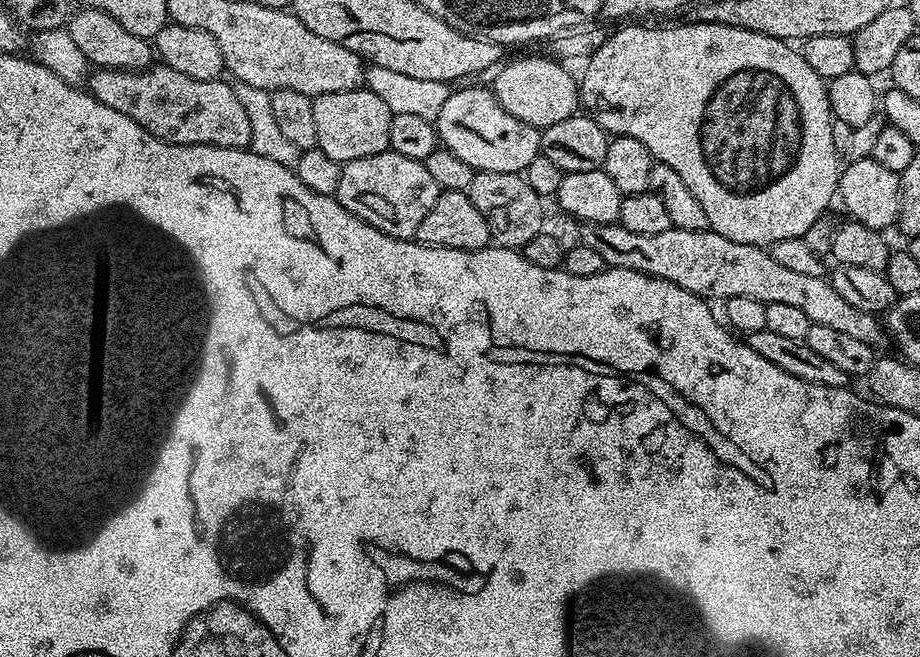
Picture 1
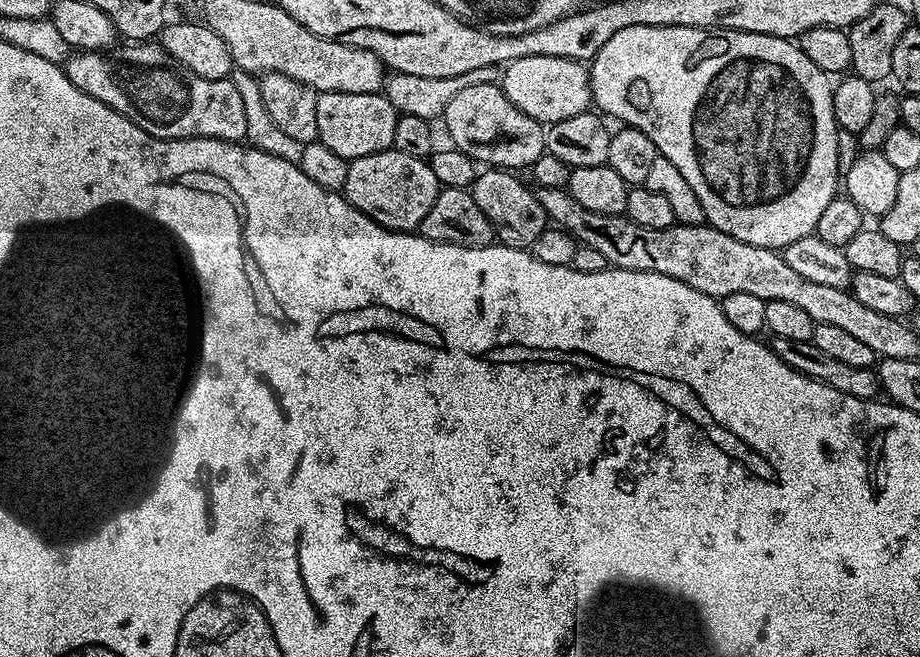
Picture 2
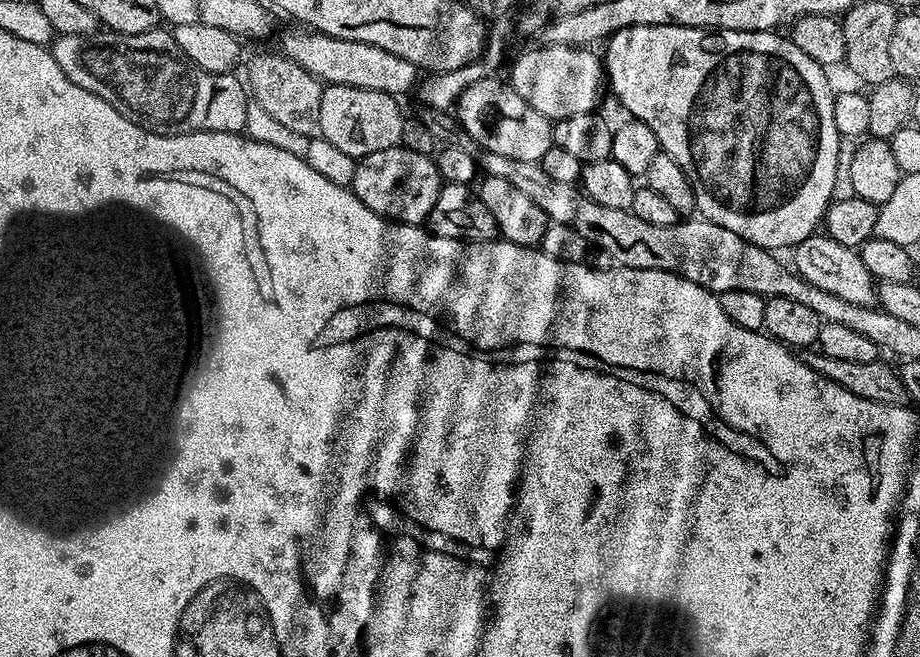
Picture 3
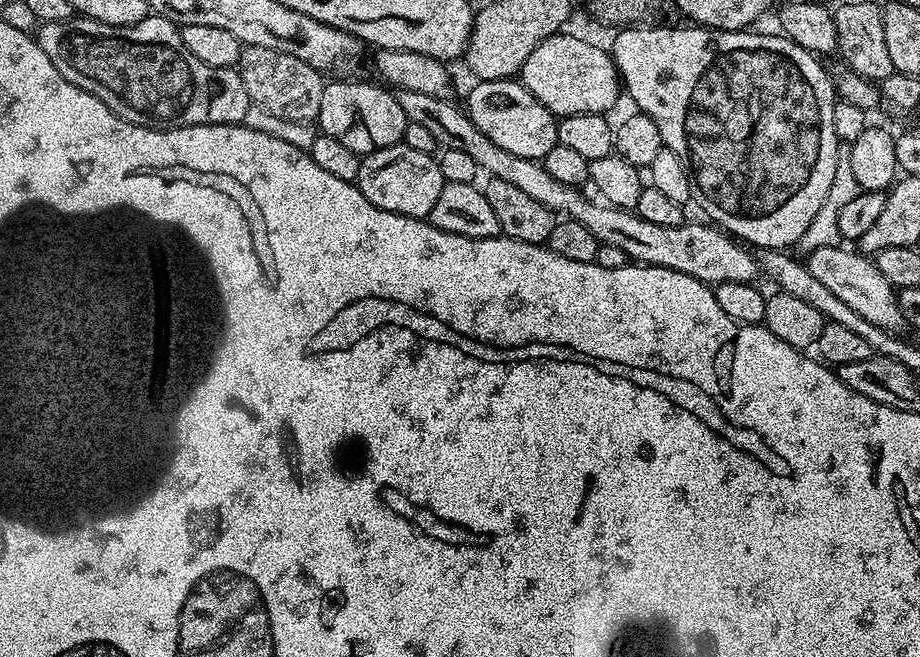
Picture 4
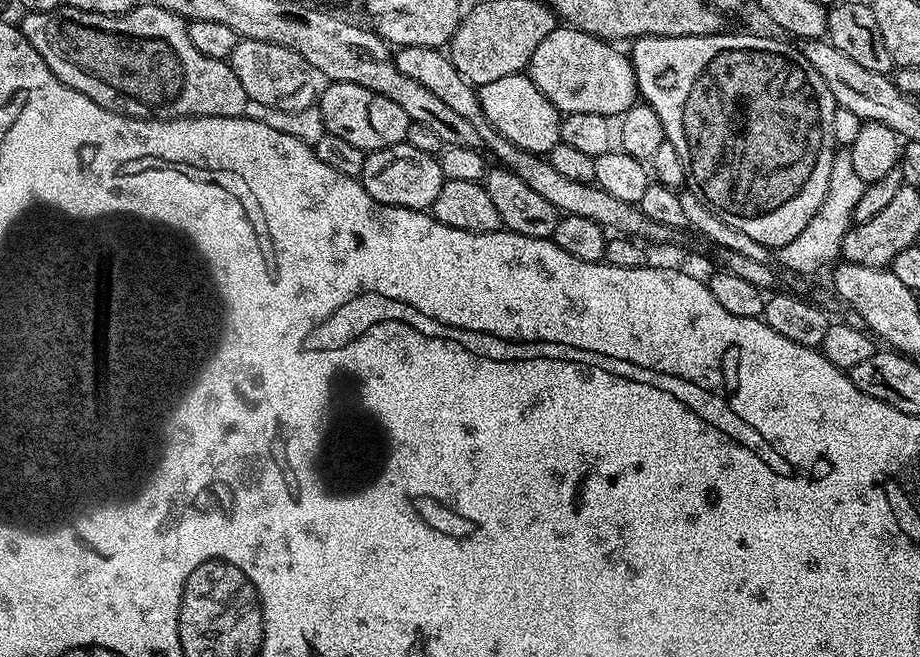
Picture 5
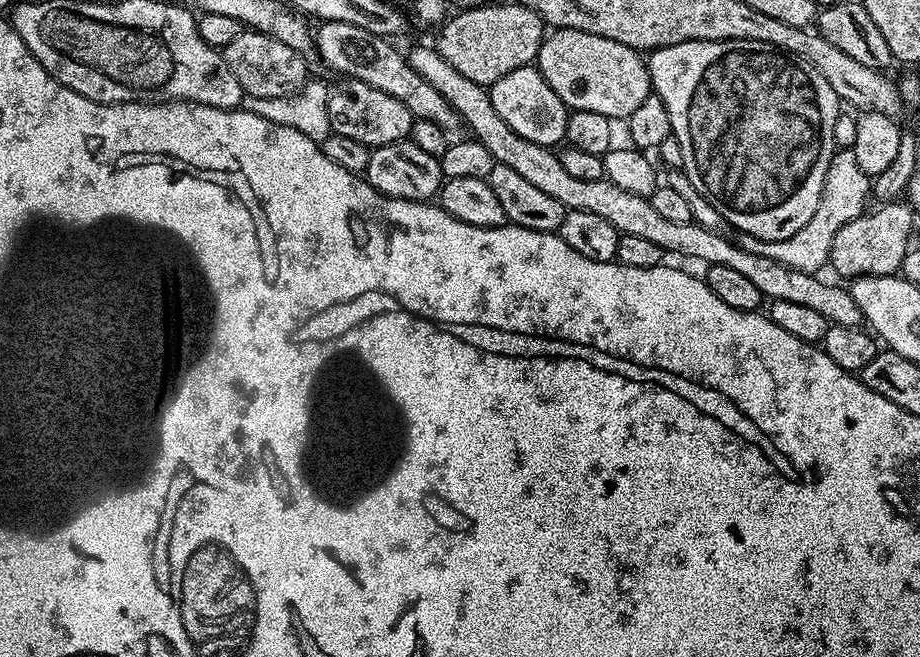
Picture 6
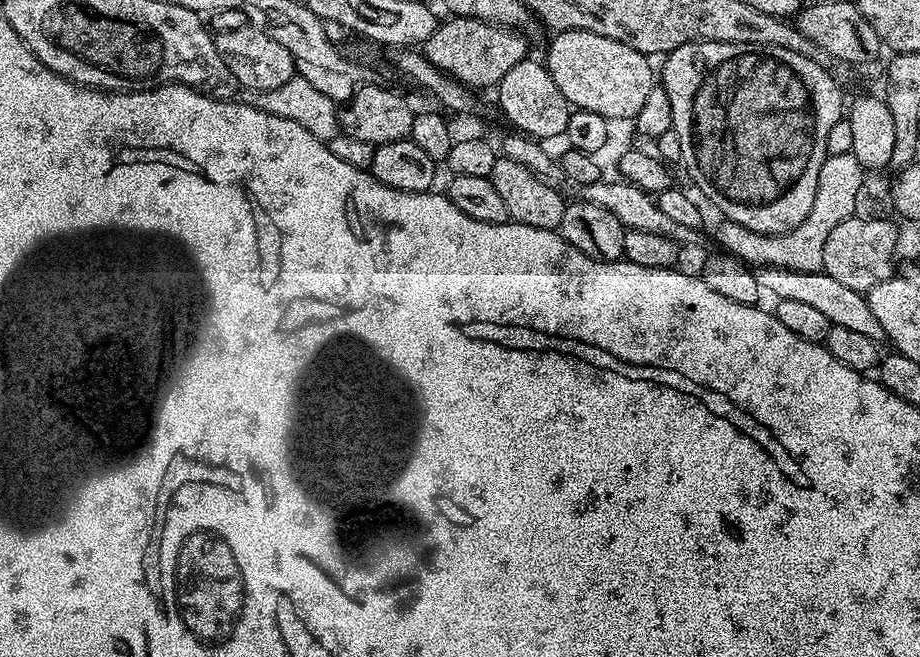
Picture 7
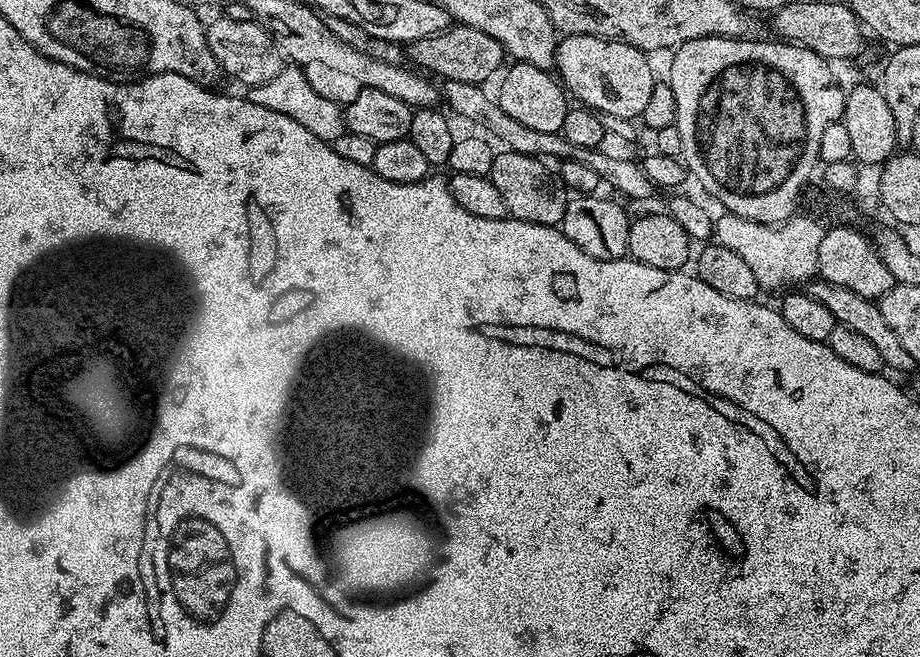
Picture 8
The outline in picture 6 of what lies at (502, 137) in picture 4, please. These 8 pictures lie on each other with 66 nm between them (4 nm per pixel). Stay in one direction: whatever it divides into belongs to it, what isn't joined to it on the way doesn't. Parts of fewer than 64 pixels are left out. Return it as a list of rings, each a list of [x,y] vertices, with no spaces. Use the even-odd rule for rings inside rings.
[[[539,67],[510,70],[506,78],[498,78],[498,82],[488,88],[488,97],[490,102],[494,102],[494,110],[498,110],[502,122],[506,122],[514,134],[522,134],[522,138],[547,148],[559,145],[564,140],[570,109],[564,105],[562,98],[558,98],[558,94],[554,94],[554,90],[550,90],[550,82],[546,82]]]

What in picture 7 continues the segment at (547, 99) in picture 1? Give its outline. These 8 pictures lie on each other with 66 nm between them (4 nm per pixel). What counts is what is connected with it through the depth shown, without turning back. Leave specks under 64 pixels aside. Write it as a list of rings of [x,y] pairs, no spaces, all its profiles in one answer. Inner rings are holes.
[[[570,30],[557,32],[548,44],[546,67],[573,109],[585,108],[602,114],[609,122],[631,121],[642,110],[654,87],[649,57],[644,53],[606,38],[602,34]]]

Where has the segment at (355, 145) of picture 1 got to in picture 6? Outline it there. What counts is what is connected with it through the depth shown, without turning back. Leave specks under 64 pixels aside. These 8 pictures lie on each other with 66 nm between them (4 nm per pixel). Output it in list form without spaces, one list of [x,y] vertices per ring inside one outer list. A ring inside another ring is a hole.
[[[357,80],[345,85],[345,88],[340,88],[337,92],[335,89],[328,97],[333,132],[346,138],[355,138],[371,149],[393,144],[411,133],[413,114],[406,110],[406,106],[402,106],[402,102],[398,102],[398,98],[390,98],[390,94],[382,94],[382,90],[374,90],[374,86],[366,86]]]

